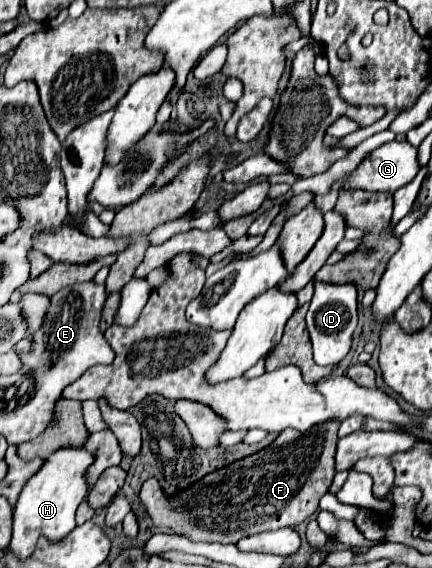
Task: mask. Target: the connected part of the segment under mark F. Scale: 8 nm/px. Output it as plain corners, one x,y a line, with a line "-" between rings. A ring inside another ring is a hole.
323,422
311,430
299,432
287,428
281,436
265,450
247,456
245,460
233,462
227,468
207,474
201,482
193,484
189,490
181,492
177,498
167,500
155,478
147,480
141,488
141,502
147,508
151,520
157,526
167,526
175,532
185,534
195,542
219,542
219,544
237,544
245,536
253,536
267,530
279,530
283,526
295,526
315,516
319,510
321,496
329,490
335,476
335,448
337,448
337,430
341,422

